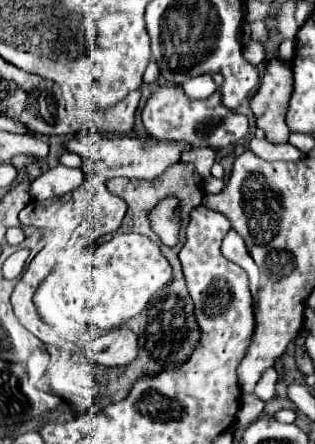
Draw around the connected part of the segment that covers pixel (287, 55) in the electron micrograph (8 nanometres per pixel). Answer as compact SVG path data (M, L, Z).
M286 39L282 45L280 45L280 53L282 57L282 63L286 63L286 67L290 69L292 67L292 59L294 59L294 39Z

